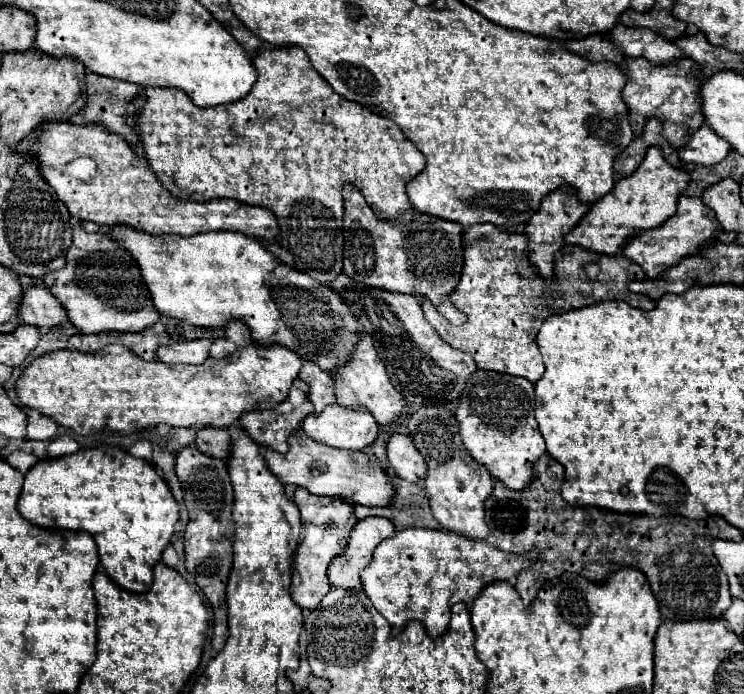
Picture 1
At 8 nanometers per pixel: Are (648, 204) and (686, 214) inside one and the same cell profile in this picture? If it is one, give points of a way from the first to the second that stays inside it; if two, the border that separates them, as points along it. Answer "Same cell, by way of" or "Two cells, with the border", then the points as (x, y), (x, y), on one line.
Two cells, with the border (621, 254), (628, 239), (631, 239), (636, 233), (639, 233), (641, 230), (659, 227), (671, 216), (674, 216), (677, 200), (684, 195)

